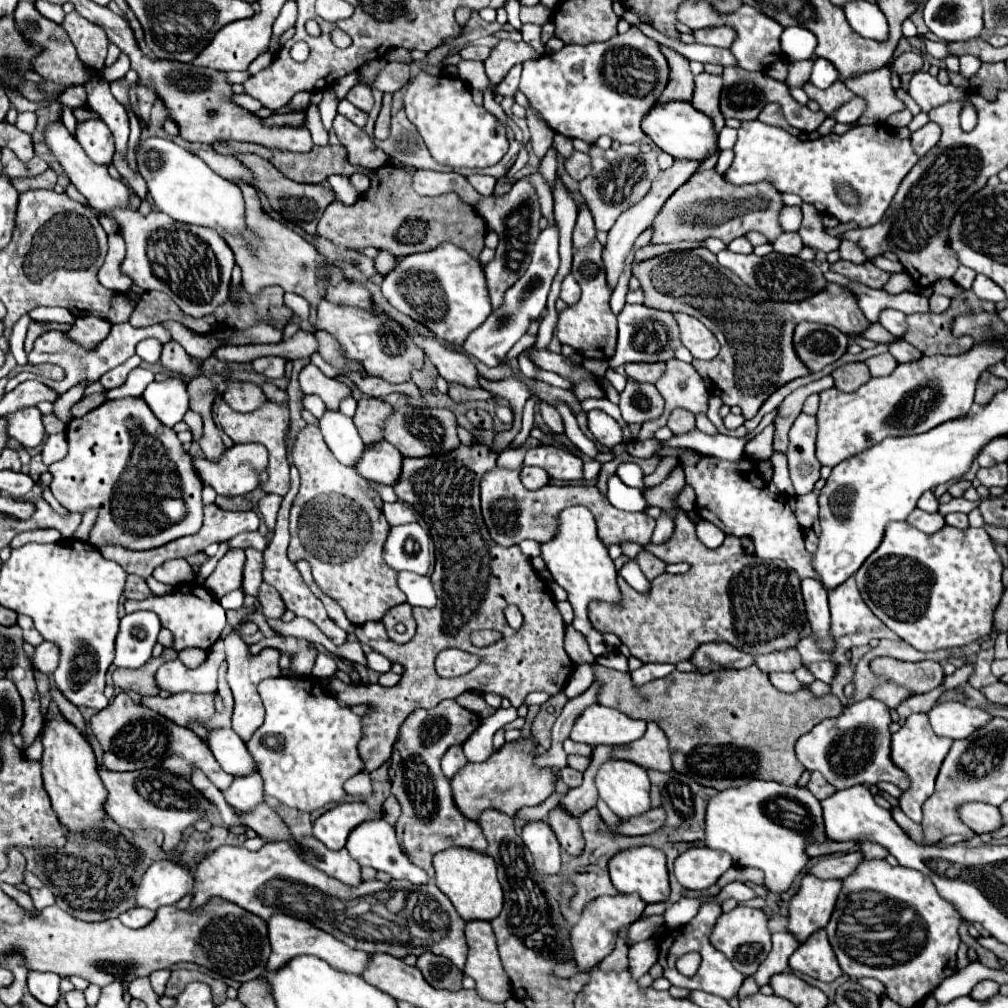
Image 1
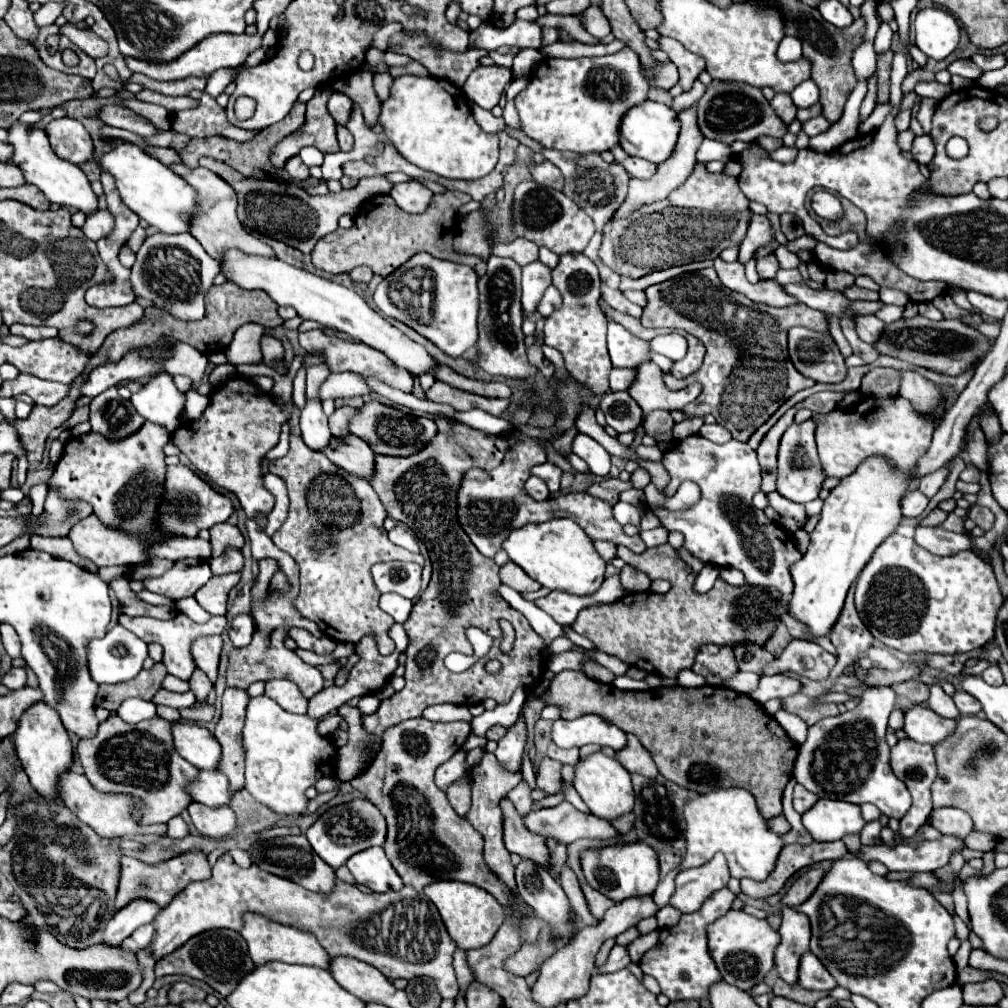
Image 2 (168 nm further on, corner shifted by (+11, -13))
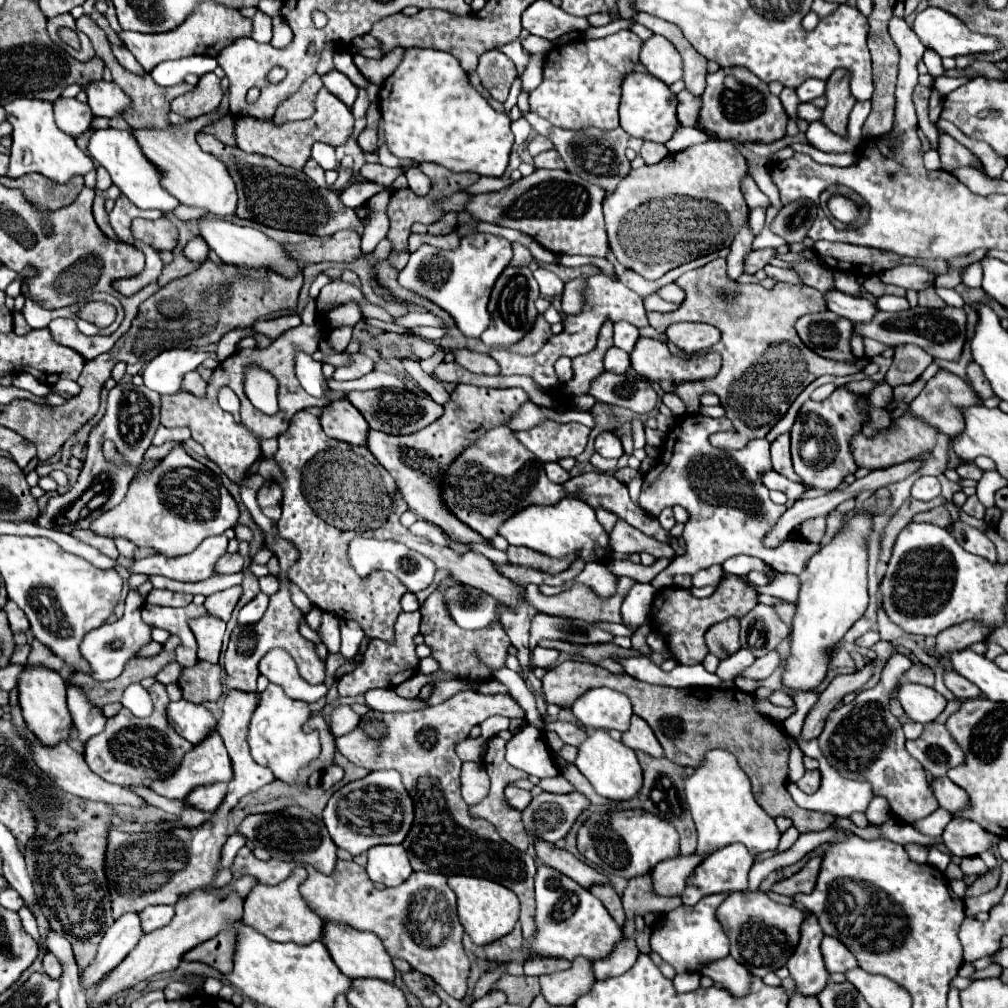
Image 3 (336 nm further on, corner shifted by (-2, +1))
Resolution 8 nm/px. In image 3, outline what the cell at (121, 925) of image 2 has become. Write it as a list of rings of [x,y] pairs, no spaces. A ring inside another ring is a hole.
[[[124,914],[118,918],[104,934],[96,958],[80,972],[80,988],[88,990],[90,986],[98,984],[118,962],[126,958],[126,954],[138,944],[142,936],[140,918],[138,914]]]

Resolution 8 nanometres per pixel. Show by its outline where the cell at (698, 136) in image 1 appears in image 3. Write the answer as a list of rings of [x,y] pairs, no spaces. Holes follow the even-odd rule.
[[[630,72],[622,78],[622,96],[620,96],[620,126],[634,138],[666,144],[676,130],[676,96],[668,90],[664,82],[650,74]]]

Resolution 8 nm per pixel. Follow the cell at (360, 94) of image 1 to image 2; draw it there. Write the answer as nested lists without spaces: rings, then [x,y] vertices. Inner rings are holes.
[[[333,92],[329,102],[327,102],[327,108],[331,112],[331,116],[335,118],[337,124],[347,124],[349,122],[349,116],[351,116],[351,110],[353,110],[353,100],[341,92]]]

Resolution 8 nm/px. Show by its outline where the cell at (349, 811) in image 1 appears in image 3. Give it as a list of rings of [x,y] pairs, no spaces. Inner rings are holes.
[[[374,770],[332,794],[324,808],[324,824],[334,844],[356,856],[378,844],[402,844],[414,824],[414,804],[410,794],[404,794],[396,770]]]

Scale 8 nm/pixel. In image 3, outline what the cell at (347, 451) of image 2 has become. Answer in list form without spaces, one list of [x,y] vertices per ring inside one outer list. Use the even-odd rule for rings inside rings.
[[[346,398],[326,406],[320,414],[320,424],[330,438],[356,446],[364,446],[366,434],[370,430],[368,422]]]

